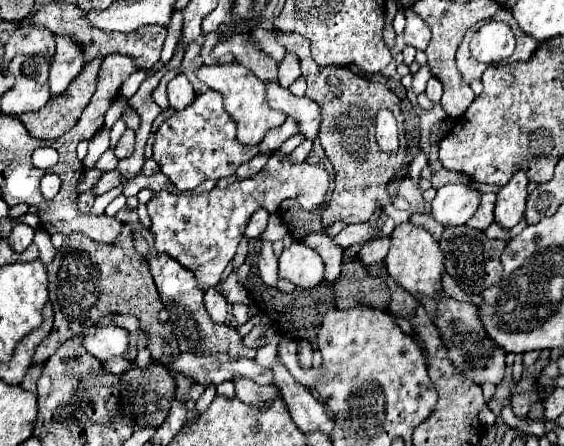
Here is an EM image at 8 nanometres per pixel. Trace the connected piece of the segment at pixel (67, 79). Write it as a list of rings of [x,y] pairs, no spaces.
[[[54,36],[56,38],[56,54],[52,60],[50,68],[50,90],[52,94],[62,94],[66,86],[80,74],[84,68],[84,58],[82,58],[82,46],[76,44],[74,38],[70,36]]]

